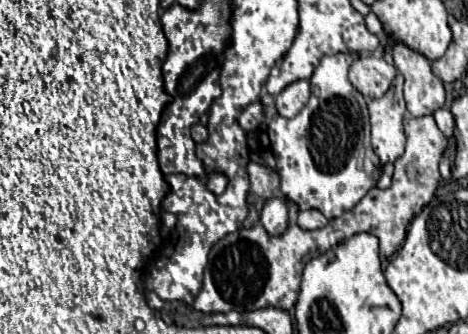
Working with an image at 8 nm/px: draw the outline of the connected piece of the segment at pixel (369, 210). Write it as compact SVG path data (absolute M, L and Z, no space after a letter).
M431 115L427 117L405 117L405 153L395 161L393 183L389 189L371 189L355 209L347 213L347 225L353 225L353 233L357 233L357 225L361 225L361 233L367 231L379 239L379 253L383 259L389 259L397 253L401 243L405 241L407 227L417 211L429 203L433 197L441 175L439 175L439 159L447 151L447 137L437 129Z

